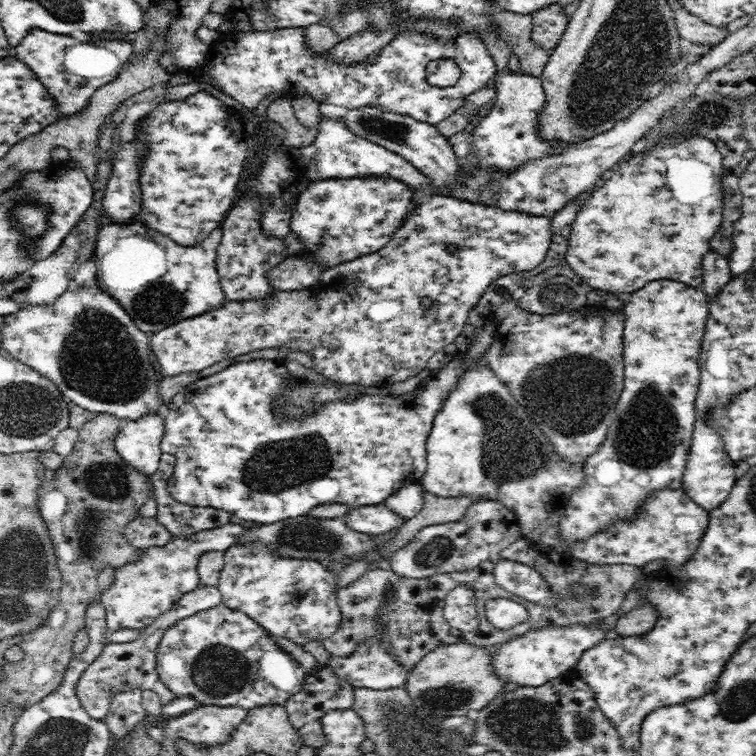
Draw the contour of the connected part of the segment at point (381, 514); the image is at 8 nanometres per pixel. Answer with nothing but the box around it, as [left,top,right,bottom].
[347,503,405,538]

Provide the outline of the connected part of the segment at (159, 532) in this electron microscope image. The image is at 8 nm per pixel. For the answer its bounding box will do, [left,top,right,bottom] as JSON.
[124,516,174,550]

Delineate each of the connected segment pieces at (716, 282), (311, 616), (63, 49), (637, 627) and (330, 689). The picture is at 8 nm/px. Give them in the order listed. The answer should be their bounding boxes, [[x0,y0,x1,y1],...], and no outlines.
[[702,249,733,300],[217,543,342,645],[13,29,133,117],[615,604,658,638],[283,665,354,728]]

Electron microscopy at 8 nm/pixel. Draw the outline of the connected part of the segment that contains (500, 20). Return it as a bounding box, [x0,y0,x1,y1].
[491,2,550,78]

